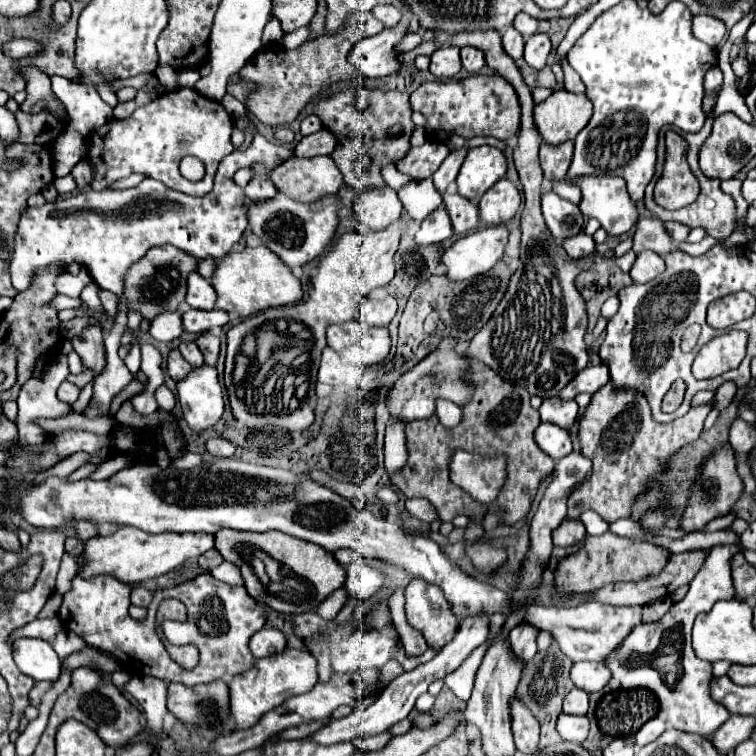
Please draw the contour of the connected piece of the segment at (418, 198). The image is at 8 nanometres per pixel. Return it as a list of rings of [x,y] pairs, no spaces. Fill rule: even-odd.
[[[415,179],[399,189],[399,199],[405,213],[415,221],[423,221],[441,205],[441,195],[435,191],[431,179]]]

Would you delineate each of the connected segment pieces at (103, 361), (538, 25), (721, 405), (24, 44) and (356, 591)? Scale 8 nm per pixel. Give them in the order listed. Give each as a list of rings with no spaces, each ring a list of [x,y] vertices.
[[[89,325],[79,337],[75,337],[75,351],[83,359],[83,365],[93,373],[103,373],[107,367],[107,353],[103,343],[103,329],[99,325]]]
[[[519,13],[519,15],[515,17],[515,21],[513,21],[513,27],[515,27],[525,39],[529,39],[529,37],[535,35],[535,33],[547,33],[547,31],[549,31],[549,21],[545,21],[545,19],[533,19],[533,17],[529,17],[527,13]]]
[[[723,383],[717,391],[715,391],[715,399],[713,399],[713,407],[717,409],[717,411],[723,411],[731,401],[733,401],[733,397],[735,397],[735,391],[737,391],[737,387],[733,385],[733,383]]]
[[[15,39],[15,41],[9,41],[9,43],[3,47],[3,51],[5,51],[9,57],[13,57],[13,59],[23,59],[23,57],[27,57],[27,55],[39,53],[41,47],[39,47],[39,43],[35,43],[35,41],[31,41],[31,39]]]
[[[363,559],[353,561],[347,567],[345,587],[349,591],[349,597],[359,597],[365,603],[383,585],[385,585],[385,579],[375,569],[371,569]]]

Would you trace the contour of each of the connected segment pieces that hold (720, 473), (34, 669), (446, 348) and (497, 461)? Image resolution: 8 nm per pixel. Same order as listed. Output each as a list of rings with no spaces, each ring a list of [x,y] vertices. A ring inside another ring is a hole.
[[[725,443],[715,447],[699,465],[699,475],[695,477],[695,481],[691,483],[691,493],[689,493],[689,501],[687,507],[683,509],[681,521],[679,521],[679,529],[685,533],[691,531],[701,531],[705,529],[705,525],[717,517],[727,515],[733,505],[739,501],[741,493],[743,493],[743,477],[737,471],[737,459],[735,459],[735,449]]]
[[[15,639],[13,657],[17,667],[35,681],[57,681],[61,673],[61,659],[45,639]]]
[[[443,339],[443,343],[433,351],[429,357],[425,357],[421,363],[417,363],[409,373],[401,375],[397,383],[391,389],[391,417],[397,417],[401,421],[415,421],[415,419],[425,419],[435,413],[435,399],[445,397],[463,407],[467,399],[473,393],[473,387],[467,385],[461,375],[469,367],[469,359],[465,359],[461,353],[467,347],[467,343],[459,345],[453,339]]]
[[[457,451],[451,459],[451,479],[477,501],[493,501],[505,481],[505,457],[481,457]]]

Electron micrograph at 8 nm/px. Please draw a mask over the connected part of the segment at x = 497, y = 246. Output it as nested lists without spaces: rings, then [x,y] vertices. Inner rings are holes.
[[[485,227],[457,239],[441,257],[447,279],[465,281],[487,273],[503,257],[507,237],[507,227]]]

